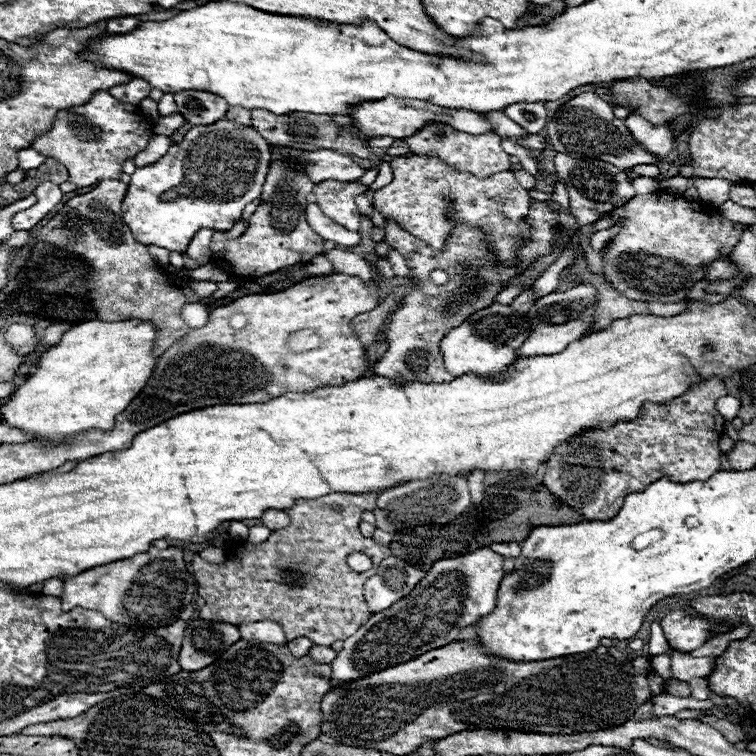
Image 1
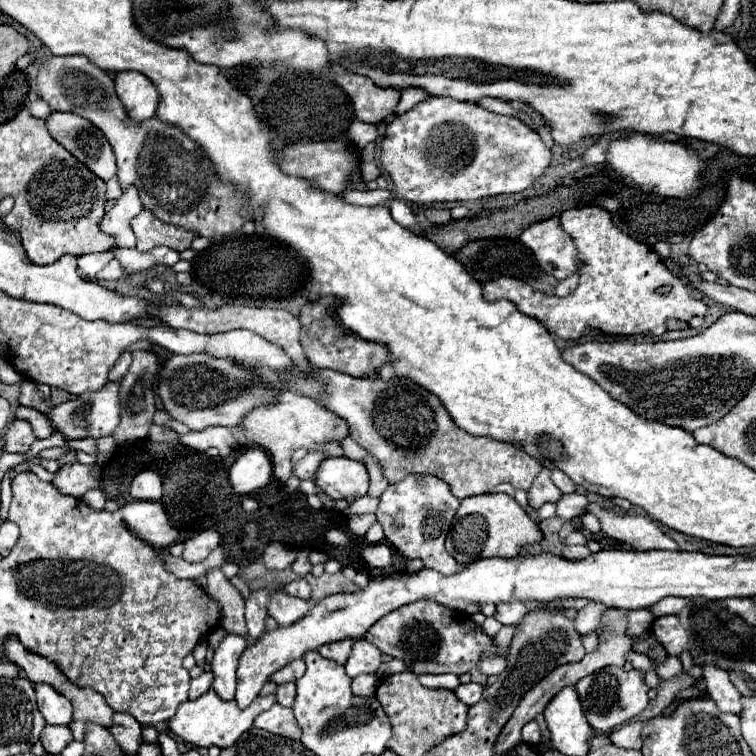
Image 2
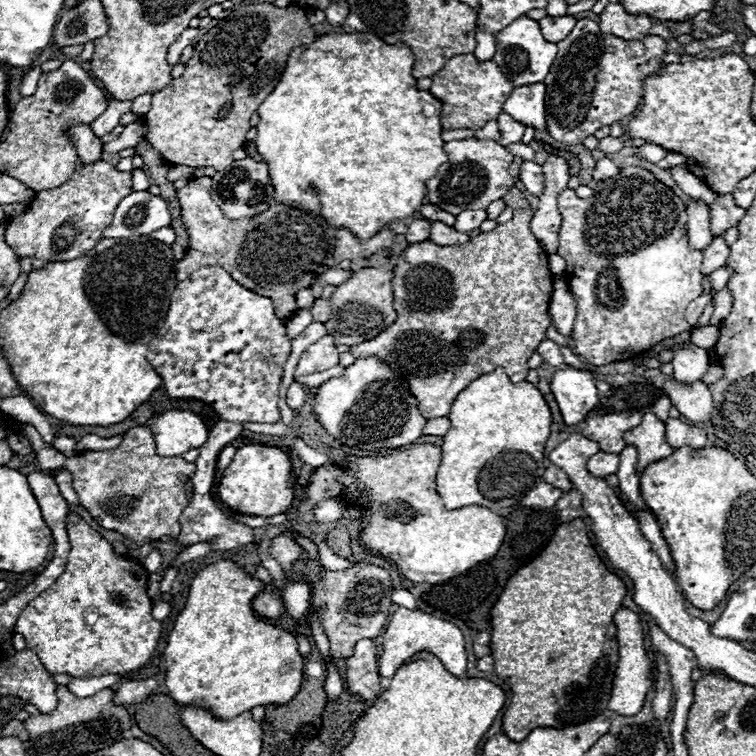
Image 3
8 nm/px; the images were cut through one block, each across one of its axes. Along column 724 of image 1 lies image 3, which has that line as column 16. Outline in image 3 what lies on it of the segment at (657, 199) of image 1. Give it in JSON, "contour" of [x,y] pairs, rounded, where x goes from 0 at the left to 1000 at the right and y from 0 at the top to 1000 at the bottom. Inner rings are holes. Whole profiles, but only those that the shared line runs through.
{"contour":[[[132,212],[124,220],[111,220],[111,228],[98,228],[95,235],[87,238],[82,246],[53,251],[34,283],[11,291],[11,304],[5,315],[11,317],[11,325],[21,333],[21,339],[42,341],[45,357],[56,354],[56,349],[61,347],[98,344],[130,320],[135,304],[146,296],[146,288],[151,286],[156,265],[167,262],[169,257],[175,257],[175,230],[159,228],[140,212]],[[103,235],[111,235],[106,238],[106,257]]]}

